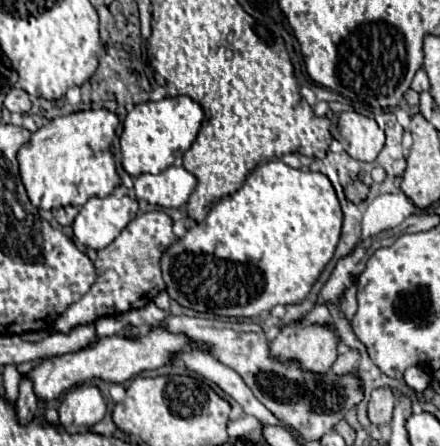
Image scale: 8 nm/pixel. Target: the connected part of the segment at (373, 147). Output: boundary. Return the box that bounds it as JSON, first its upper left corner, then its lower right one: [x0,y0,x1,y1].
[339,111,385,161]

